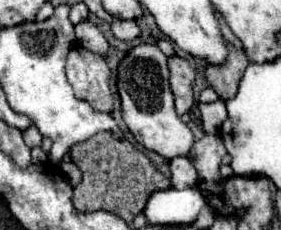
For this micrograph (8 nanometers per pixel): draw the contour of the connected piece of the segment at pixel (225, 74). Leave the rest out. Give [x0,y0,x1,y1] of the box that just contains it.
[205,44,249,100]

